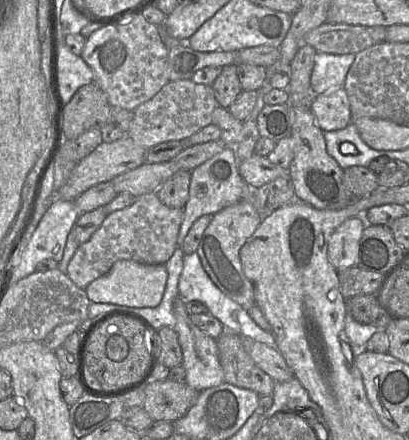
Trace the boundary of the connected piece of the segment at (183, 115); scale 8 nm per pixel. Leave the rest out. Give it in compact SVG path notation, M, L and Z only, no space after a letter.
M191 79L169 81L153 98L134 109L126 134L145 149L168 141L188 139L212 123L212 114L217 106L211 86L196 84Z

